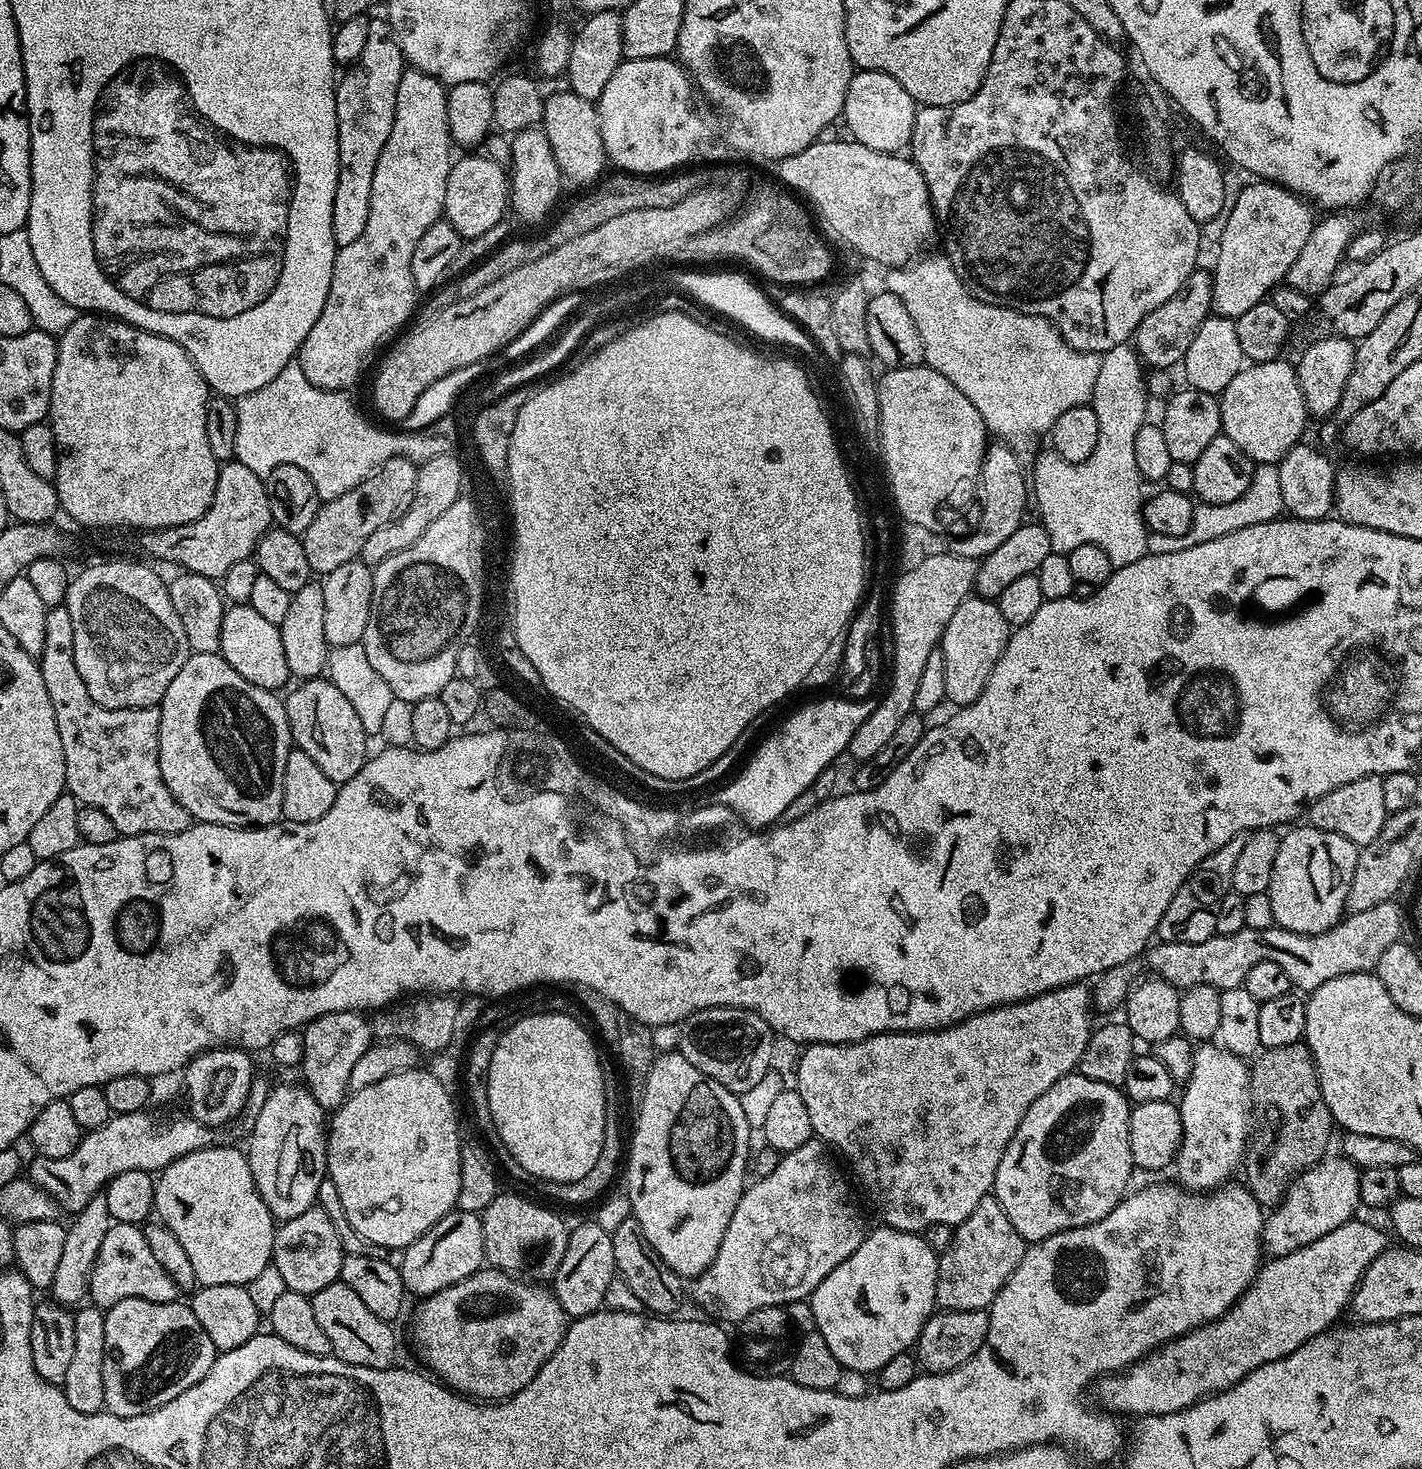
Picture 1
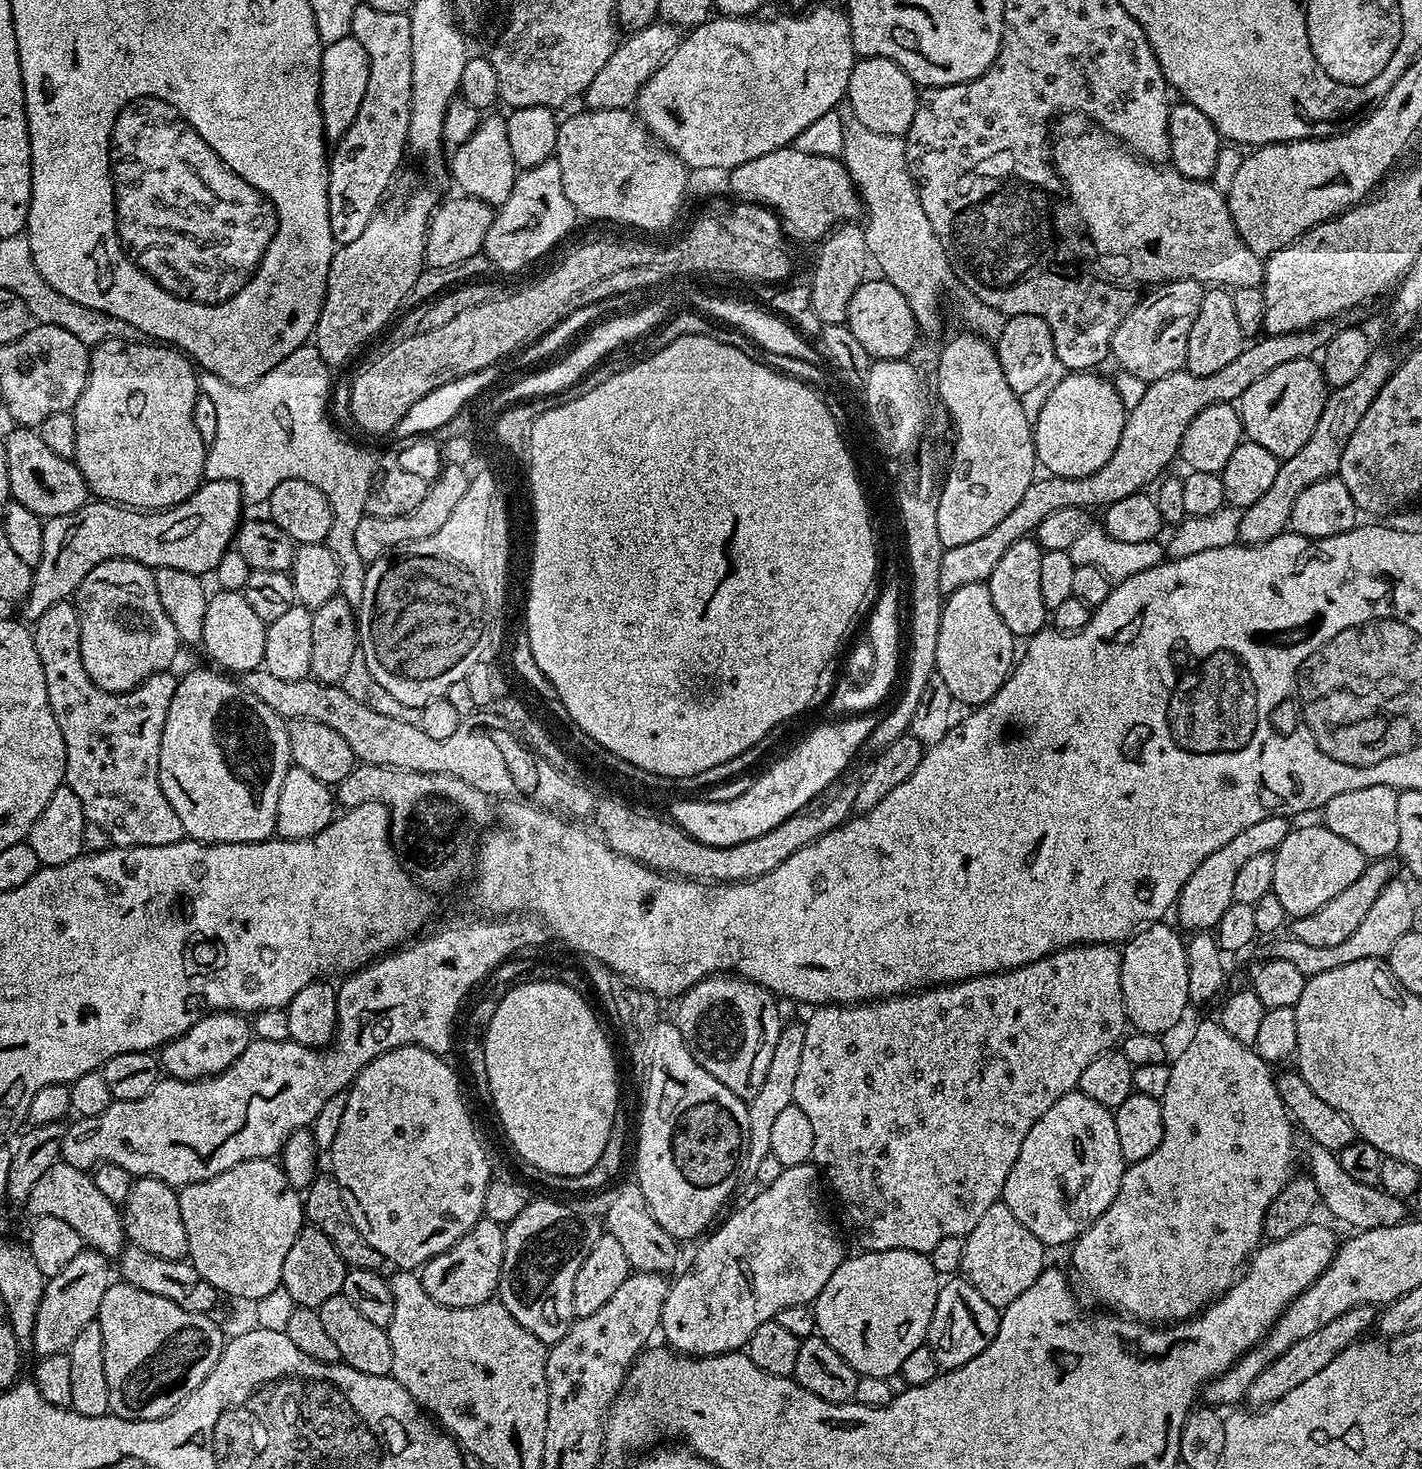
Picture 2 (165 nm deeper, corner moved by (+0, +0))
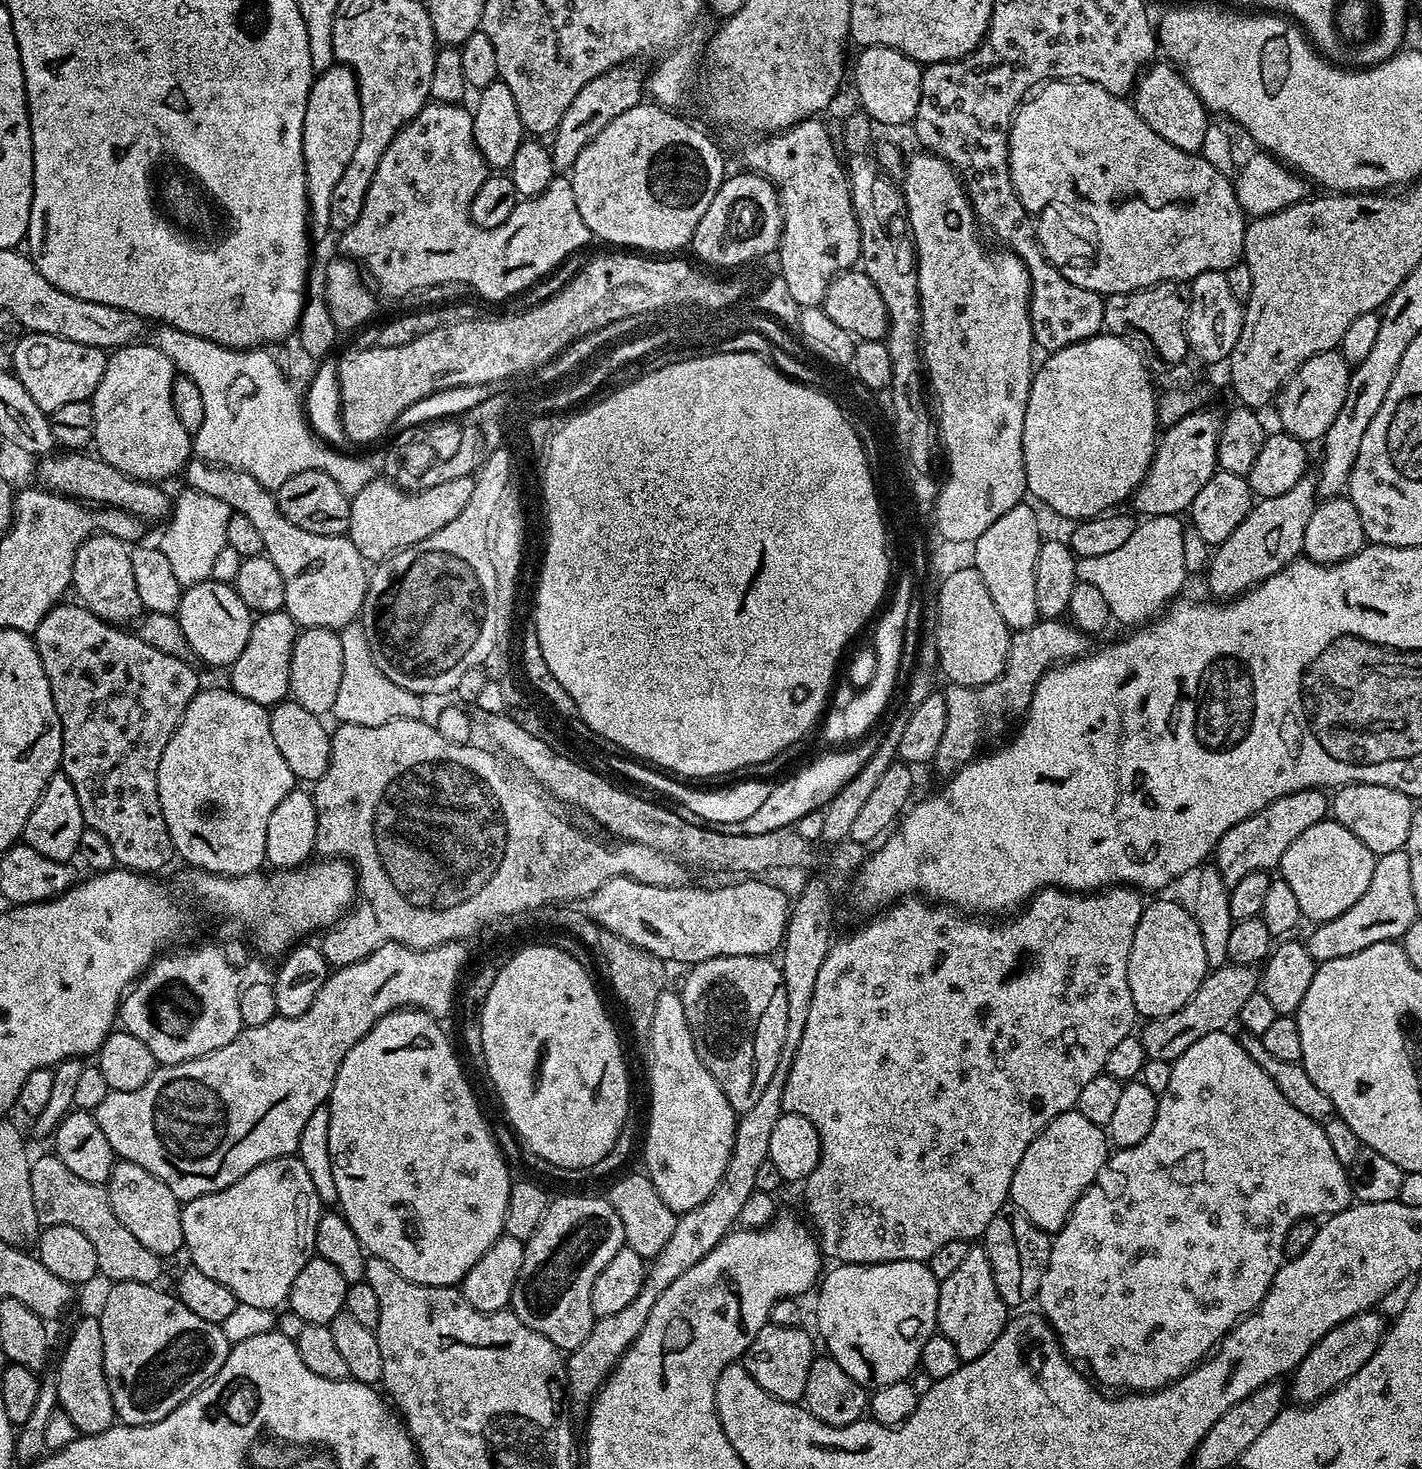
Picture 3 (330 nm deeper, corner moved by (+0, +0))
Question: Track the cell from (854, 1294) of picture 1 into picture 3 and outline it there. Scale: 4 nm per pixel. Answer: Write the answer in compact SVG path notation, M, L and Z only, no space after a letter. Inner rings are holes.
M899 1260L898 1262L882 1262L881 1264L841 1264L837 1263L832 1269L823 1273L822 1279L818 1284L816 1297L818 1298L818 1330L820 1331L819 1339L824 1340L827 1355L834 1358L834 1362L838 1362L838 1366L842 1366L842 1370L846 1370L846 1374L850 1374L850 1378L854 1378L854 1382L858 1382L863 1388L875 1390L882 1386L890 1386L890 1382L902 1382L909 1379L917 1371L920 1355L922 1354L922 1346L926 1346L926 1342L937 1331L936 1315L938 1314L938 1294L940 1293L940 1281L934 1278L934 1274L930 1274L927 1263L923 1260Z

